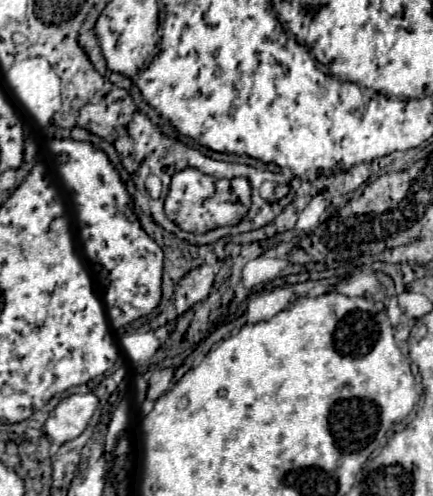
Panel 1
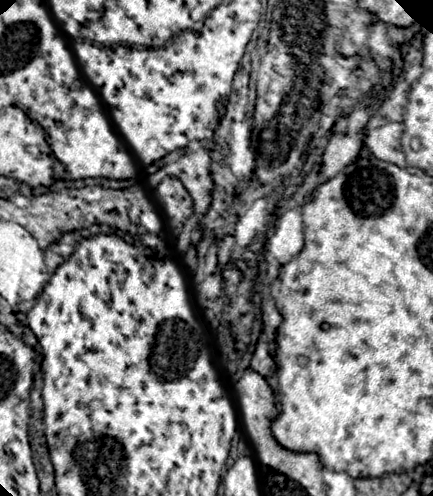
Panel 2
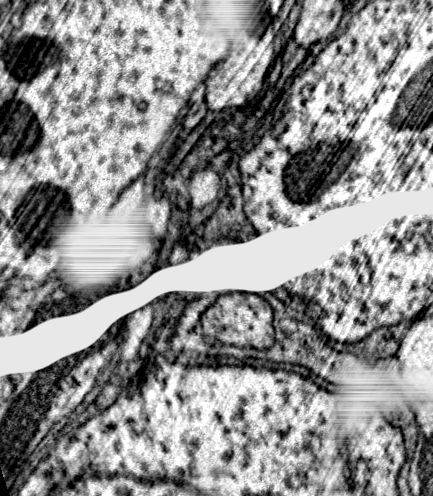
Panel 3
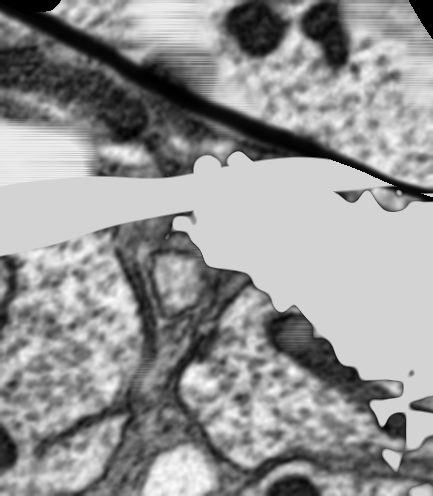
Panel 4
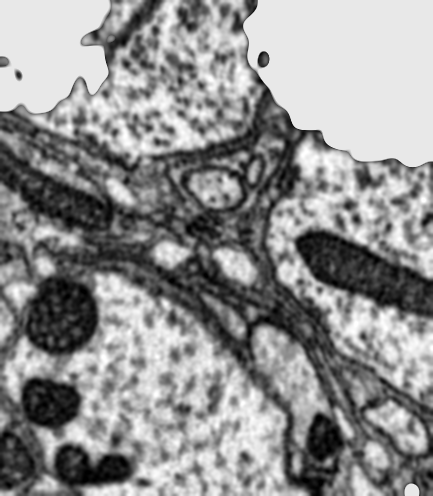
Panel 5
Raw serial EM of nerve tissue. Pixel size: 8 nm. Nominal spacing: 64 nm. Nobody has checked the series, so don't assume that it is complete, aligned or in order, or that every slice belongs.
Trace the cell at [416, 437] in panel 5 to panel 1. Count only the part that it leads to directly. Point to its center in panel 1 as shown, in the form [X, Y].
[69, 420]

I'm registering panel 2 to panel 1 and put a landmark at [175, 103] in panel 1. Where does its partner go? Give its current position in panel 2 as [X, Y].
[106, 158]

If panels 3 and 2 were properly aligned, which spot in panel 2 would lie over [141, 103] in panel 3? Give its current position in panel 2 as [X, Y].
[325, 328]

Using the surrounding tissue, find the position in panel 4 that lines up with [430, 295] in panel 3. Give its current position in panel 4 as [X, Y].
[241, 458]

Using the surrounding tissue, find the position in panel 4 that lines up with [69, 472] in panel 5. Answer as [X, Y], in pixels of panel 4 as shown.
[322, 16]

